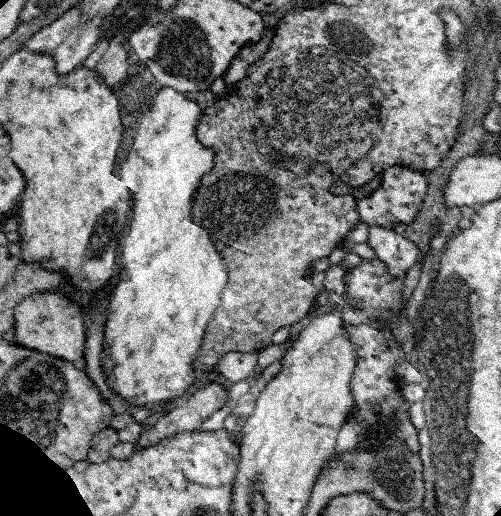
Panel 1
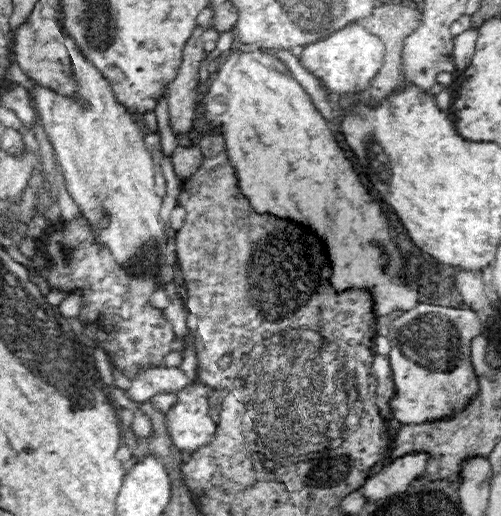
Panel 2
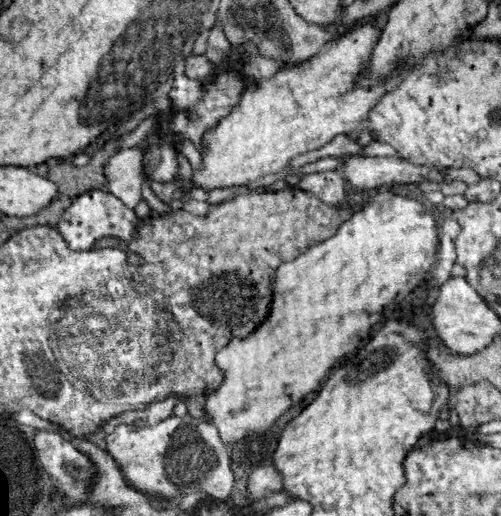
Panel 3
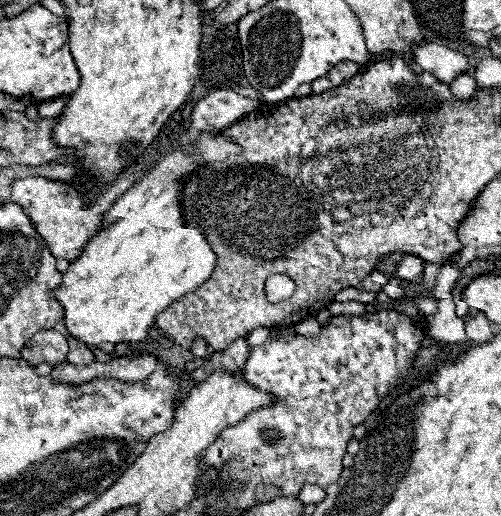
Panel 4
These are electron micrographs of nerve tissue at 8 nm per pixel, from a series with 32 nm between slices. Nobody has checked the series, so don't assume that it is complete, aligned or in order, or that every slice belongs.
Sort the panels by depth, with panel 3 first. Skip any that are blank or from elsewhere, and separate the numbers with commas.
3, 1, 2, 4

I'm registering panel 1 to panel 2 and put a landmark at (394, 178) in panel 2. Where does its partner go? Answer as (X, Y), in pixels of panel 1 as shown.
(106, 204)

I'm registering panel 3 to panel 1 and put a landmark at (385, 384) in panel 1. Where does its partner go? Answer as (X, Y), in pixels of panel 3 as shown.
(210, 89)

